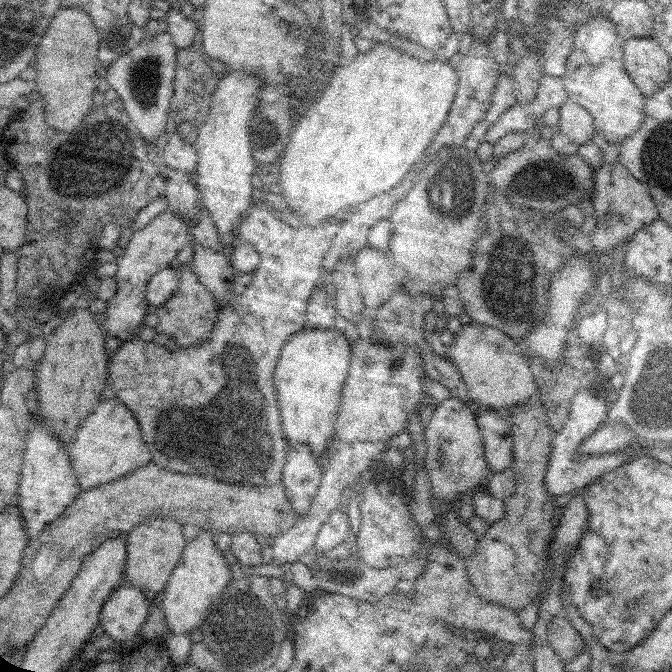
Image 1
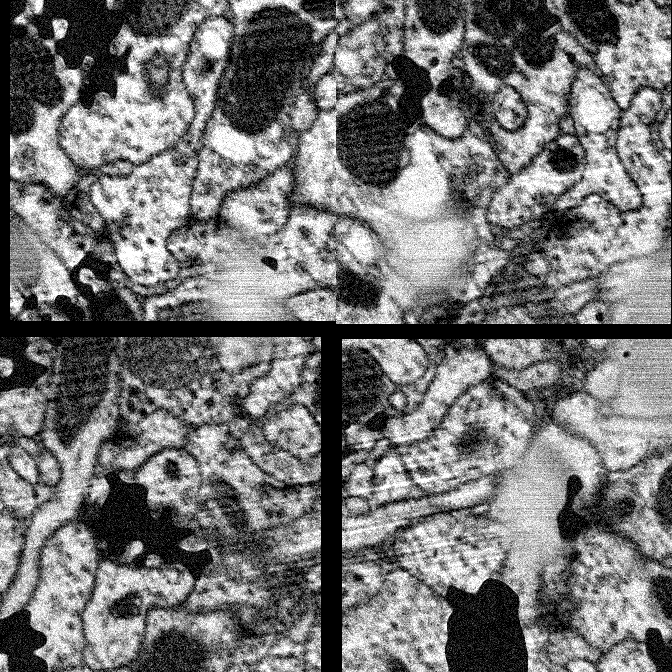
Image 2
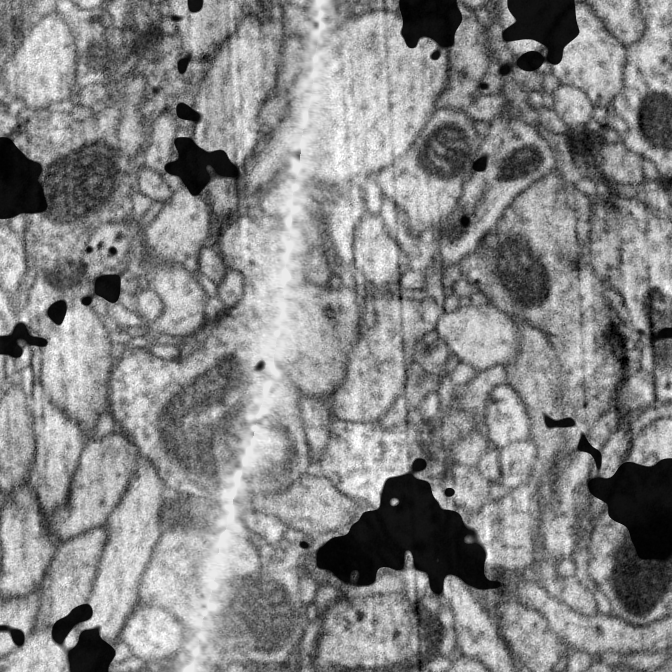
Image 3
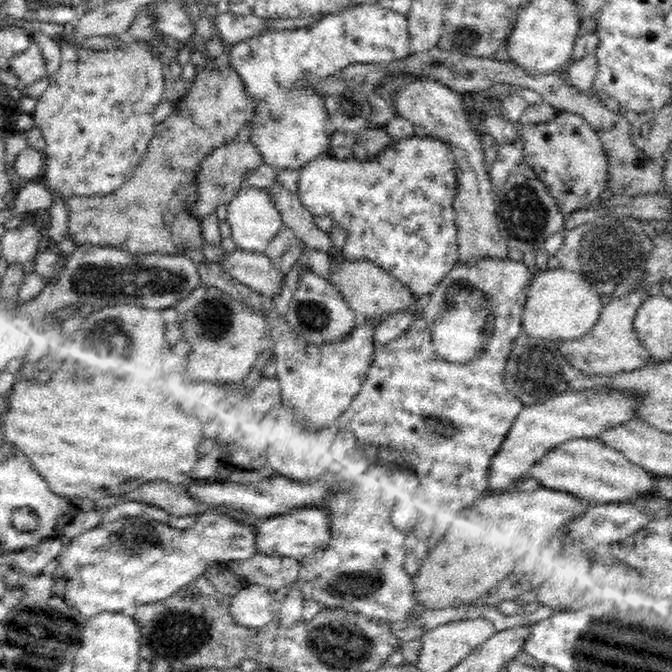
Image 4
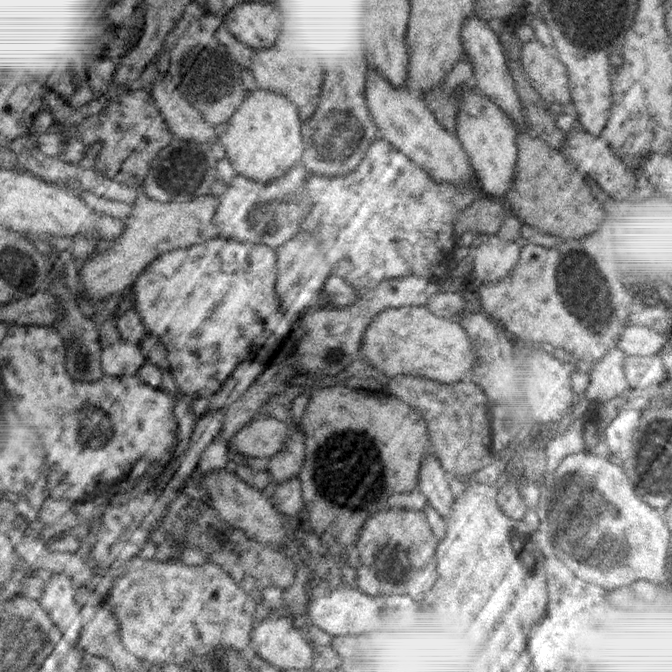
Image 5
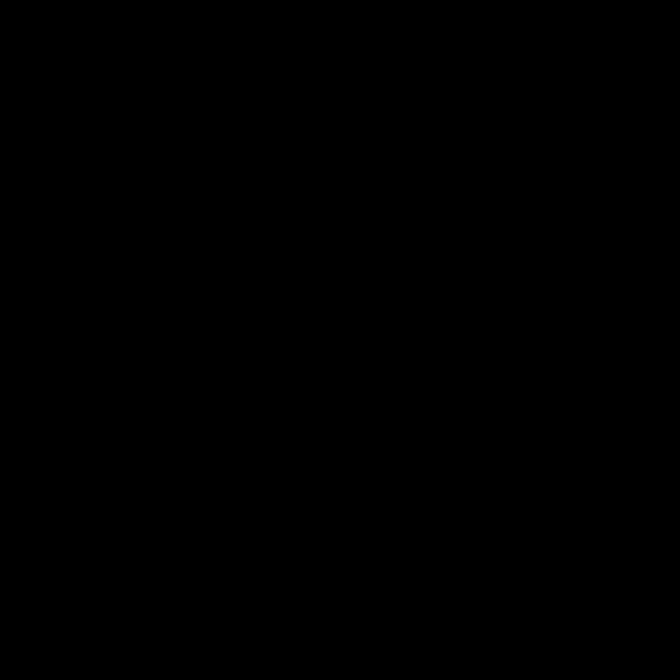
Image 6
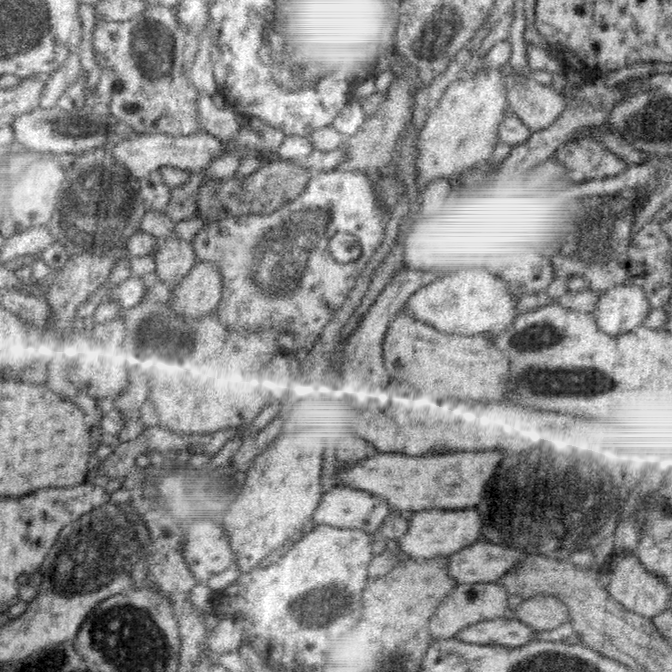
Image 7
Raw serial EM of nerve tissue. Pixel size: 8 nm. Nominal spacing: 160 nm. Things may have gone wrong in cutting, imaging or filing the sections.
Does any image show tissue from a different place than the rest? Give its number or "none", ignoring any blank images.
2

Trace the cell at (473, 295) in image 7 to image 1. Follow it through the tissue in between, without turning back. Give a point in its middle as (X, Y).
(201, 574)

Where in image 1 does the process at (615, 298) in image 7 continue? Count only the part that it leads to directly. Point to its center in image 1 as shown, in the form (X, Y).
(122, 618)

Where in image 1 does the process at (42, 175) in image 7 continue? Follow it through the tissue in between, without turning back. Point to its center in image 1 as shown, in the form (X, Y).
(576, 124)

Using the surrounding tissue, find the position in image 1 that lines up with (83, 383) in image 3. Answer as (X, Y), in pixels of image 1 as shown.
(83, 356)

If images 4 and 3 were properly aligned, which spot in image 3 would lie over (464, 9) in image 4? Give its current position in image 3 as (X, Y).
(541, 614)

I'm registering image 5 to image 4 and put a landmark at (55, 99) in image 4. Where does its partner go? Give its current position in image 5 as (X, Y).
(159, 648)

